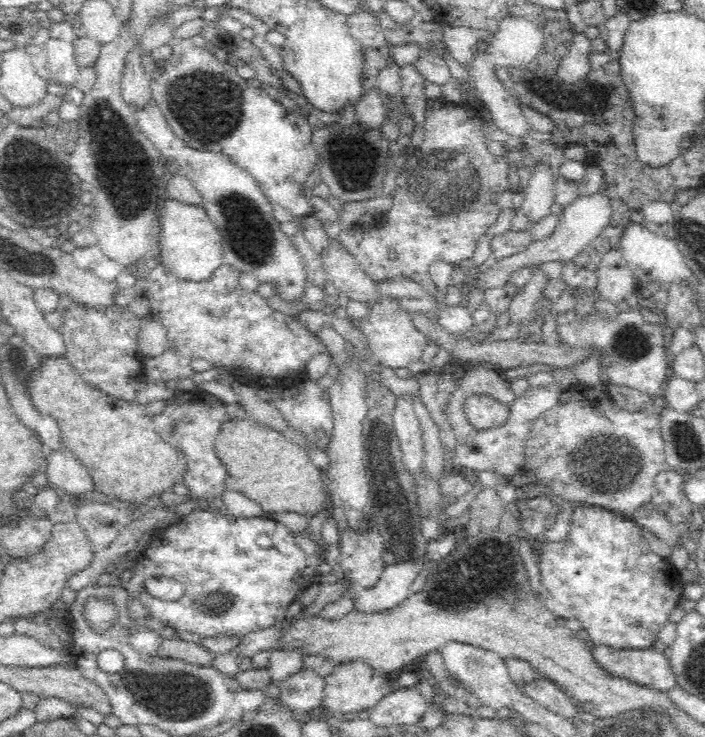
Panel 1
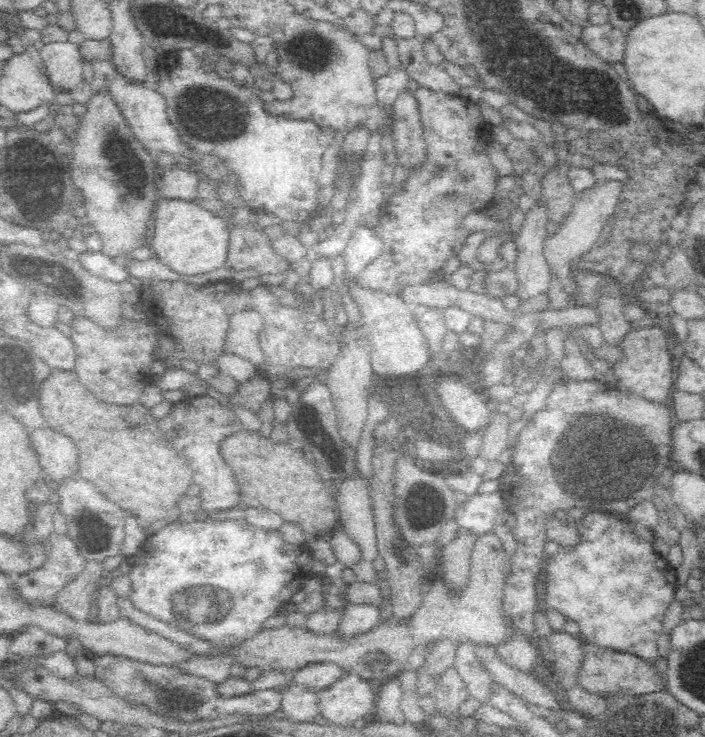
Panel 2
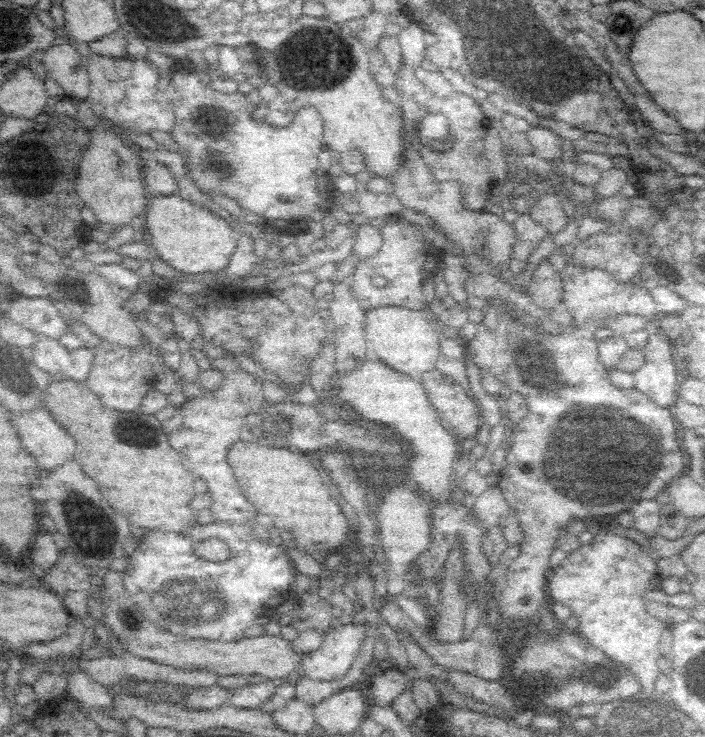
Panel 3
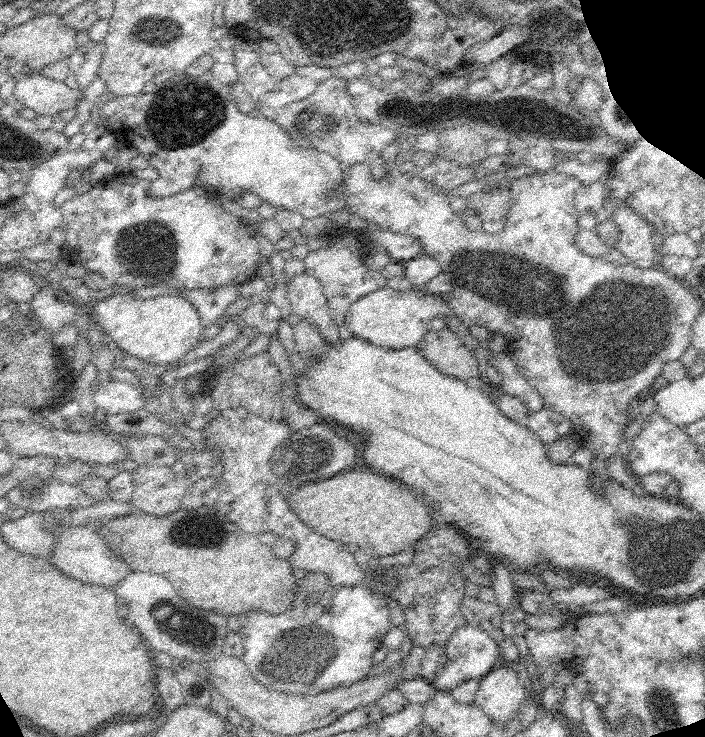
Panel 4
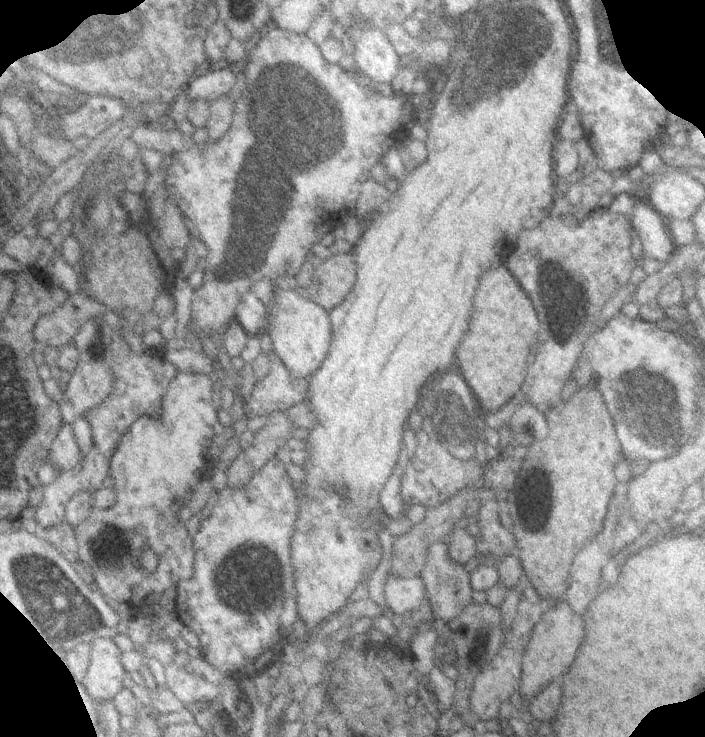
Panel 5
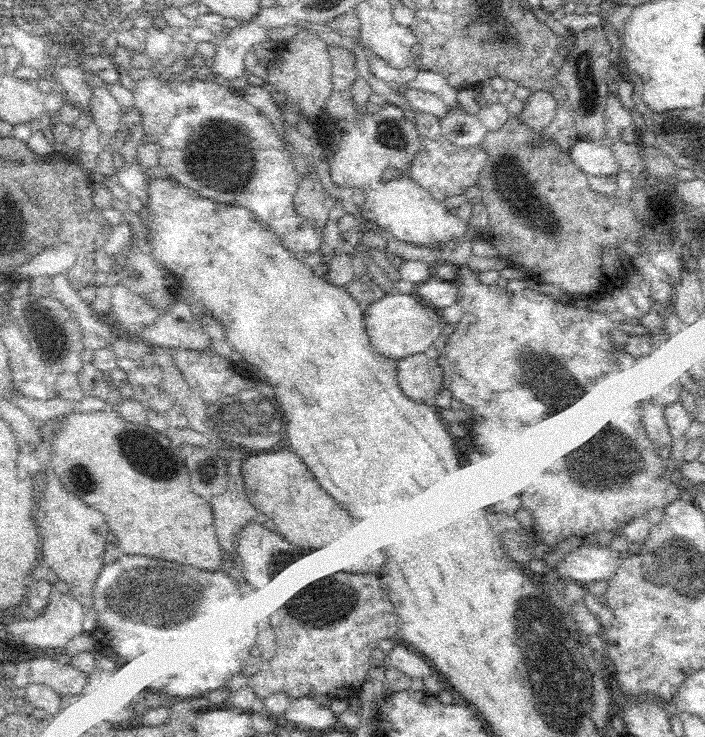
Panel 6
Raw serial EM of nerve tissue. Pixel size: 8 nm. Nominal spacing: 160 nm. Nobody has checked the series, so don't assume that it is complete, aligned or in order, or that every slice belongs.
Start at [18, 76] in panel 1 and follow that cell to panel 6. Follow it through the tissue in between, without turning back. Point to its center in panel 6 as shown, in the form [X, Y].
[16, 102]

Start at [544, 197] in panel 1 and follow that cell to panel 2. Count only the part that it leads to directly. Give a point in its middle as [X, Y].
[532, 269]

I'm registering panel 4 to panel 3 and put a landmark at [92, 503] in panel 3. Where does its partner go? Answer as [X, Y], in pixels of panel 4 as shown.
[182, 607]

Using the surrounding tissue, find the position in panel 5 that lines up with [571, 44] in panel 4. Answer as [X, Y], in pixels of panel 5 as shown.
[12, 175]

